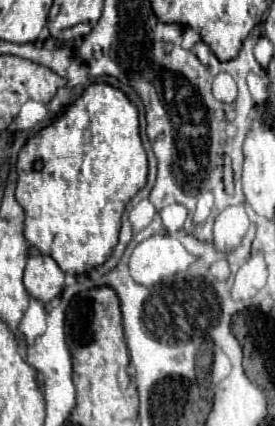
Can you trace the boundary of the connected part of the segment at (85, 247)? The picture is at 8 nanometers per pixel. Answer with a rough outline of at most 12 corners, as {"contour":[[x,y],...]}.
{"contour":[[94,82],[18,154],[24,236],[106,262],[146,186],[138,108]]}

